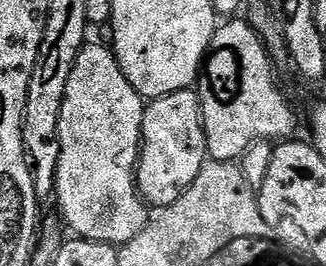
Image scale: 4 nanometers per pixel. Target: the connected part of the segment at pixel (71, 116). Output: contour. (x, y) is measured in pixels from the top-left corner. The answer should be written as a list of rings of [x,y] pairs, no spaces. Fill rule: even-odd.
[[[91,42],[83,46],[72,65],[64,101],[60,109],[60,165],[54,182],[54,195],[62,210],[62,219],[75,236],[92,241],[121,245],[132,241],[146,227],[151,212],[138,193],[138,161],[142,154],[142,112],[144,100],[132,89],[109,46]]]

